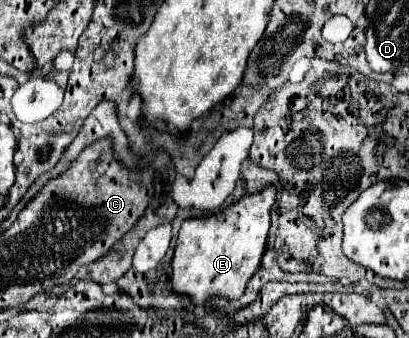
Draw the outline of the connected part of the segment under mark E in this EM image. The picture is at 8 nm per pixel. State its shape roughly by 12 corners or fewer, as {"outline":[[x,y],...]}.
{"outline":[[277,190],[185,220],[173,292],[241,298],[261,266]]}

